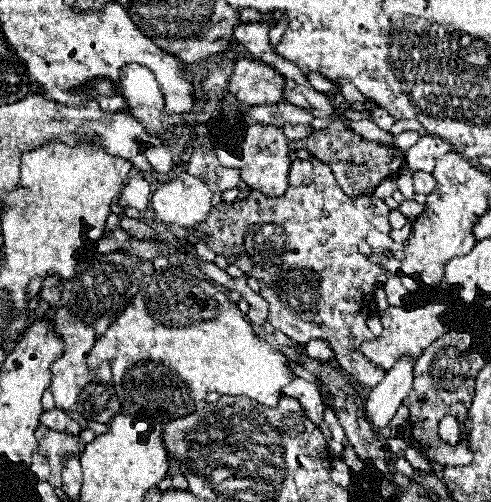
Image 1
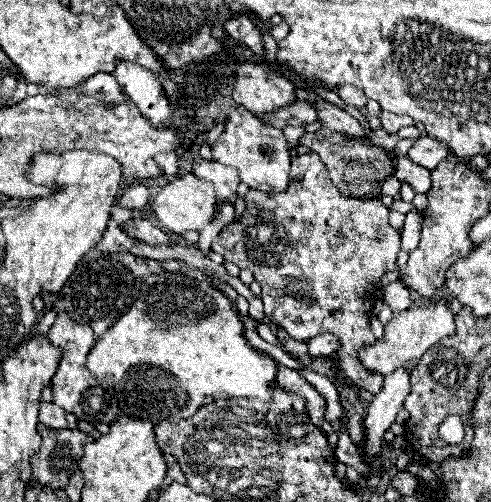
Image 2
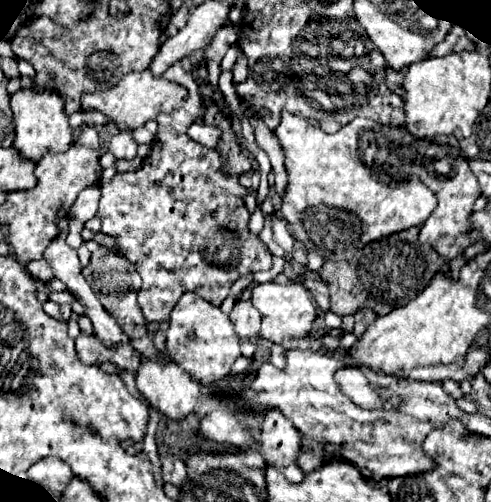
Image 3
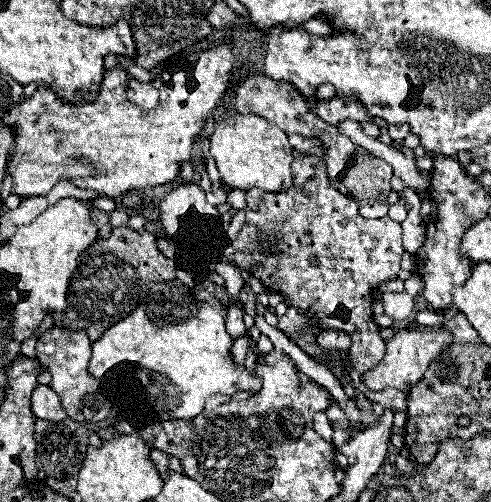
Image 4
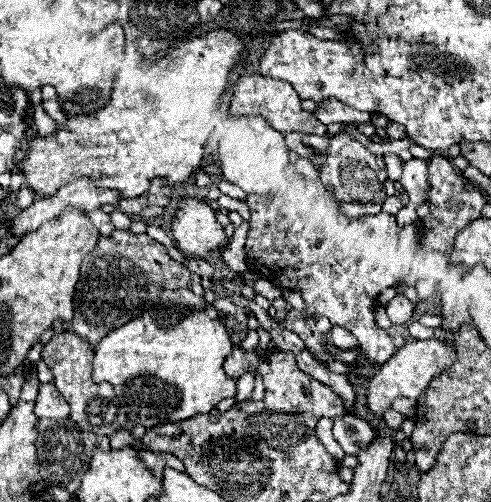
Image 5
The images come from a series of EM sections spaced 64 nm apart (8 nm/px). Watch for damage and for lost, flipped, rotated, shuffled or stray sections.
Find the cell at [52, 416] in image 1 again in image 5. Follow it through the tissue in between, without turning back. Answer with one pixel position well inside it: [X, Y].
[49, 404]

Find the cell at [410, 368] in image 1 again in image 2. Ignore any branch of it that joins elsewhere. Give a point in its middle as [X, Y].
[383, 409]

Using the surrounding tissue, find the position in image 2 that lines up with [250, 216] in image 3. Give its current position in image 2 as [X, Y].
[254, 285]

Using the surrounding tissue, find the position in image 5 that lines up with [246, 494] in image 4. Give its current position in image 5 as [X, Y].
[252, 497]

